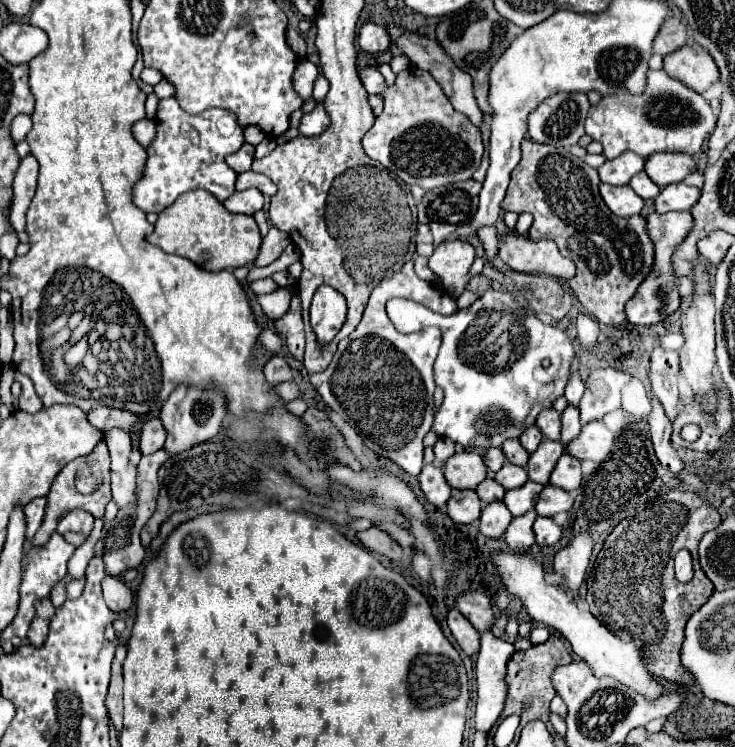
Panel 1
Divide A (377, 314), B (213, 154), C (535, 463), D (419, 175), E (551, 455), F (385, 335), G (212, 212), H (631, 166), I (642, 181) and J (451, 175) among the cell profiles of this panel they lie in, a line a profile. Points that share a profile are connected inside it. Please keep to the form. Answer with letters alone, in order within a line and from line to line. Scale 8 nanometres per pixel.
A F
B
C E
D J
G
H
I

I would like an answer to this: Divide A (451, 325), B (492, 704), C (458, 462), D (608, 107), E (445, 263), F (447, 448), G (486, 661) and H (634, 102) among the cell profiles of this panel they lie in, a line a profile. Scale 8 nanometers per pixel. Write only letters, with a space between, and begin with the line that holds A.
A
B G
C
D H
E
F

